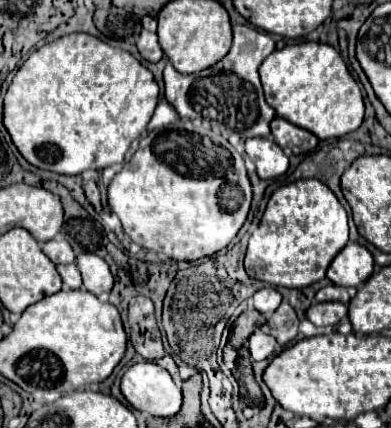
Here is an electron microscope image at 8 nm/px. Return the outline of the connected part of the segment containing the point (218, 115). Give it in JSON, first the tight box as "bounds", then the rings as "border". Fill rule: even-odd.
{"bounds":[163,24,275,138],"border":[[[247,24],[233,26],[233,46],[215,66],[197,74],[179,74],[171,64],[165,66],[163,84],[167,102],[173,104],[181,118],[207,124],[215,134],[229,136],[231,132],[237,132],[243,138],[269,136],[269,122],[275,118],[275,110],[263,98],[257,68],[273,52],[273,46],[273,40],[265,32]],[[229,72],[235,72],[235,76],[229,76]]]}

